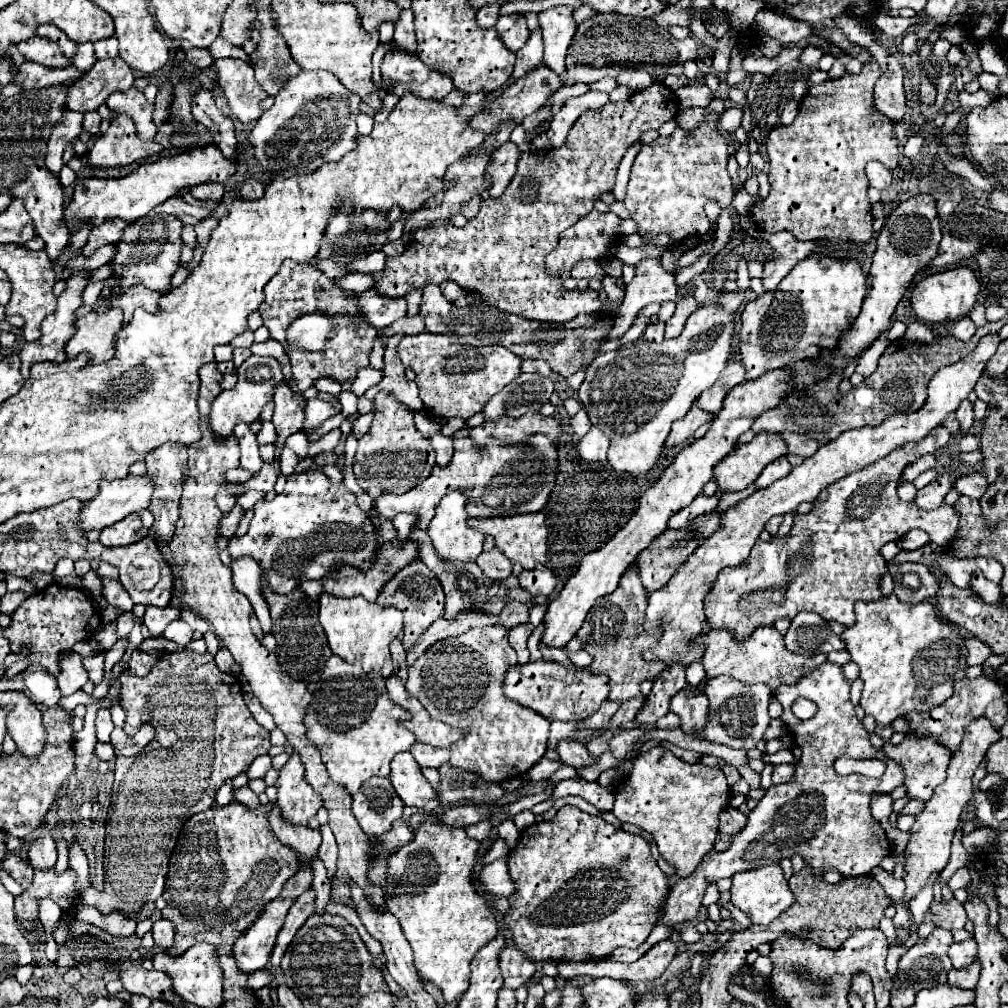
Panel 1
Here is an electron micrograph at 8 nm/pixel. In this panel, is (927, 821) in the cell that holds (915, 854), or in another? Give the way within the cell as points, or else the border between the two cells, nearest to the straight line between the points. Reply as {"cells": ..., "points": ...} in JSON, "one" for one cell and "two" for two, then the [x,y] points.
{"cells":"one","points":[[923,840]]}

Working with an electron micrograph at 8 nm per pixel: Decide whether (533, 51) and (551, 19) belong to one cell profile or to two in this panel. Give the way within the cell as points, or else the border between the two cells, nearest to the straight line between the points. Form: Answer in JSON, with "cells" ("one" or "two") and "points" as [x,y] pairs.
{"cells":"two","points":[[538,29],[541,30],[544,45],[544,55],[542,62]]}

